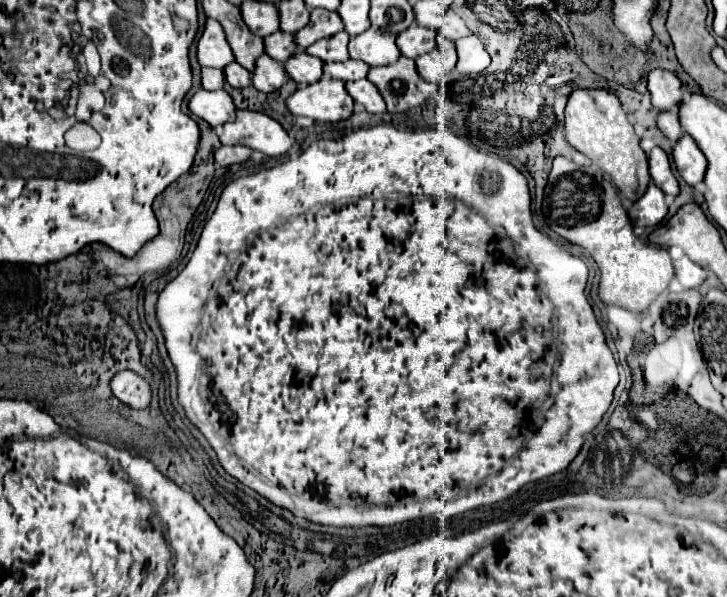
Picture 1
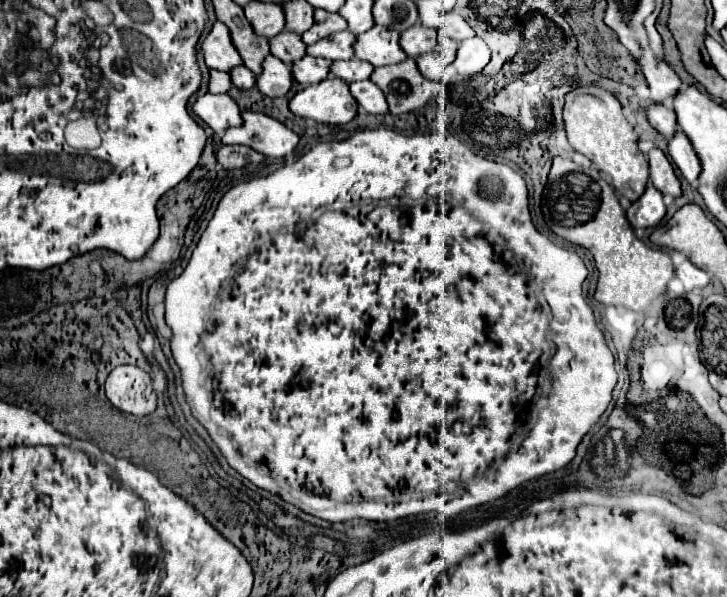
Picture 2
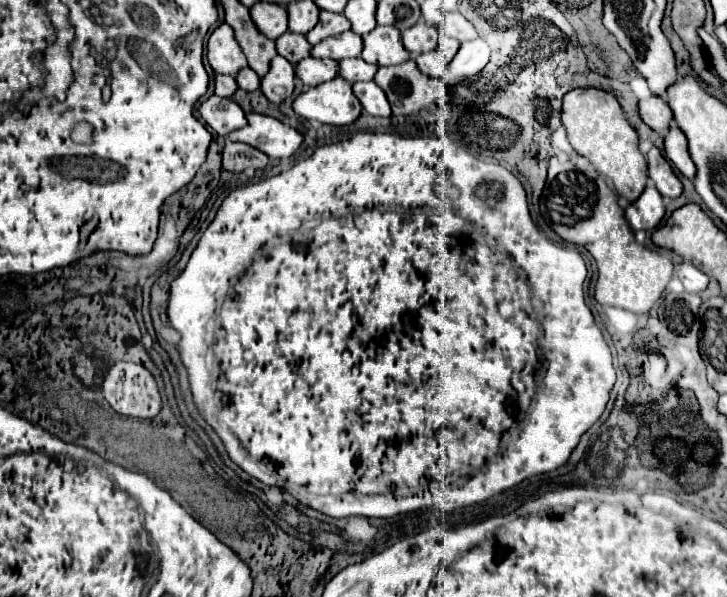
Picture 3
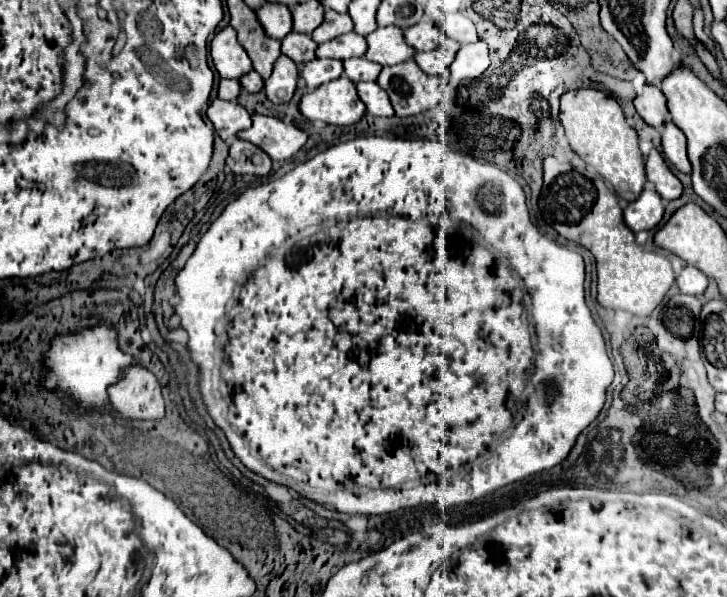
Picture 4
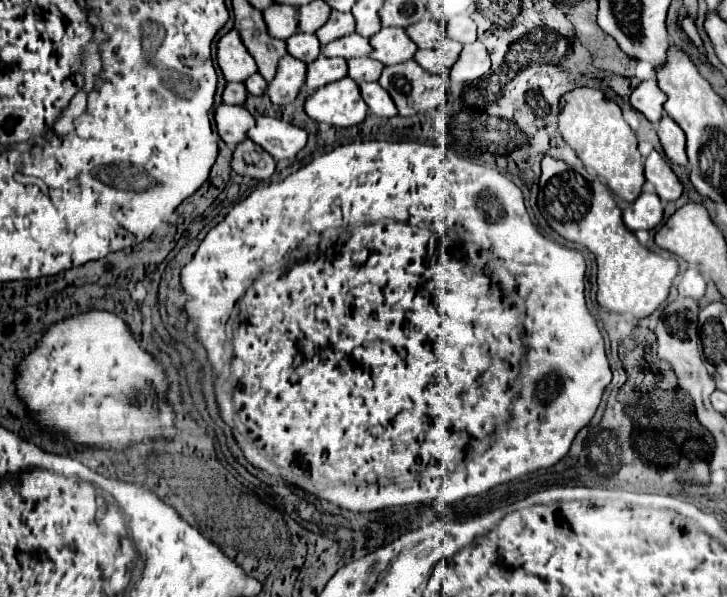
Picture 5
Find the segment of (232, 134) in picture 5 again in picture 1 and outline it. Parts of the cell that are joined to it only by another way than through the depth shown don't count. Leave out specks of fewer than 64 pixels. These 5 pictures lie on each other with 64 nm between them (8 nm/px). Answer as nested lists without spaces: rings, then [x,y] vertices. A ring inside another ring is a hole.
[[[198,90],[188,100],[188,110],[206,120],[210,126],[222,126],[228,120],[234,120],[234,102],[224,90]]]

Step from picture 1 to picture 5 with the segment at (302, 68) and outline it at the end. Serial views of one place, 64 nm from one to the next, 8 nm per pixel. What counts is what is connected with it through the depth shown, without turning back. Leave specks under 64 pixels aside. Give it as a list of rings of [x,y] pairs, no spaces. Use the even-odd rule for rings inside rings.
[[[320,56],[320,58],[316,58],[314,62],[308,64],[304,86],[312,94],[318,88],[344,78],[346,72],[348,72],[348,66],[346,66],[344,58],[324,58],[324,56]]]

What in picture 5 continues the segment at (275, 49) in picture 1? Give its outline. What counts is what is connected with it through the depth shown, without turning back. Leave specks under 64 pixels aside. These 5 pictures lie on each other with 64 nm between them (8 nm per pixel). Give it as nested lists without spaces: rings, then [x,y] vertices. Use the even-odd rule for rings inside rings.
[[[296,32],[294,36],[290,36],[286,40],[286,50],[296,60],[302,60],[302,62],[310,64],[312,60],[316,60],[320,56],[320,42],[316,40],[314,34]]]

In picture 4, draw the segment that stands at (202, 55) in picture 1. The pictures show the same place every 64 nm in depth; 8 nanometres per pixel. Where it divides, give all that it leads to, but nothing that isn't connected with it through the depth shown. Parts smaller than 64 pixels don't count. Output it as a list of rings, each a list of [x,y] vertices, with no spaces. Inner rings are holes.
[[[232,26],[222,28],[210,42],[210,56],[214,68],[222,78],[240,78],[244,72],[252,70],[252,62],[248,54],[236,40],[236,32]]]

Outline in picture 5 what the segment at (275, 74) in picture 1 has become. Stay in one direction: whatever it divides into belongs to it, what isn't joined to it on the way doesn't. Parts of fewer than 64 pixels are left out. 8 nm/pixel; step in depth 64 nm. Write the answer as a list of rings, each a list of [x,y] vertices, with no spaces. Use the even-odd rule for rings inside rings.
[[[284,56],[278,62],[278,70],[272,82],[268,82],[268,96],[272,100],[272,104],[284,106],[294,102],[296,94],[300,92],[302,84],[306,78],[306,64],[292,58],[292,56]]]

